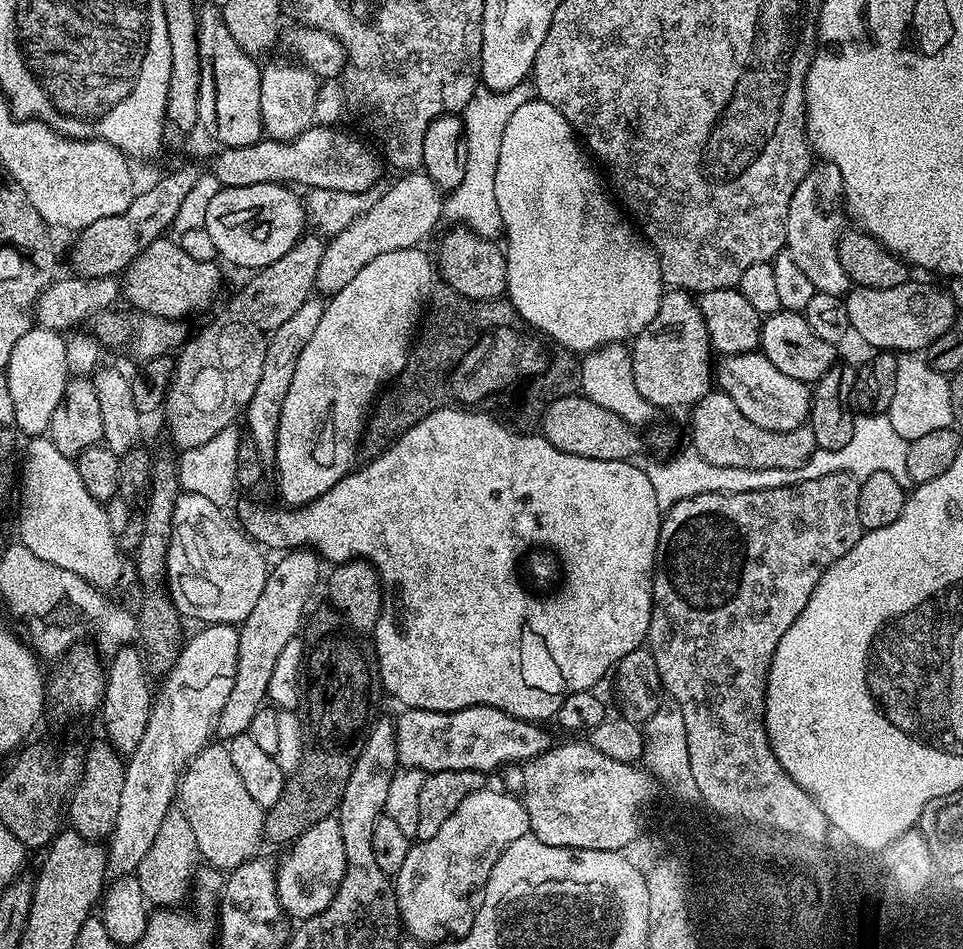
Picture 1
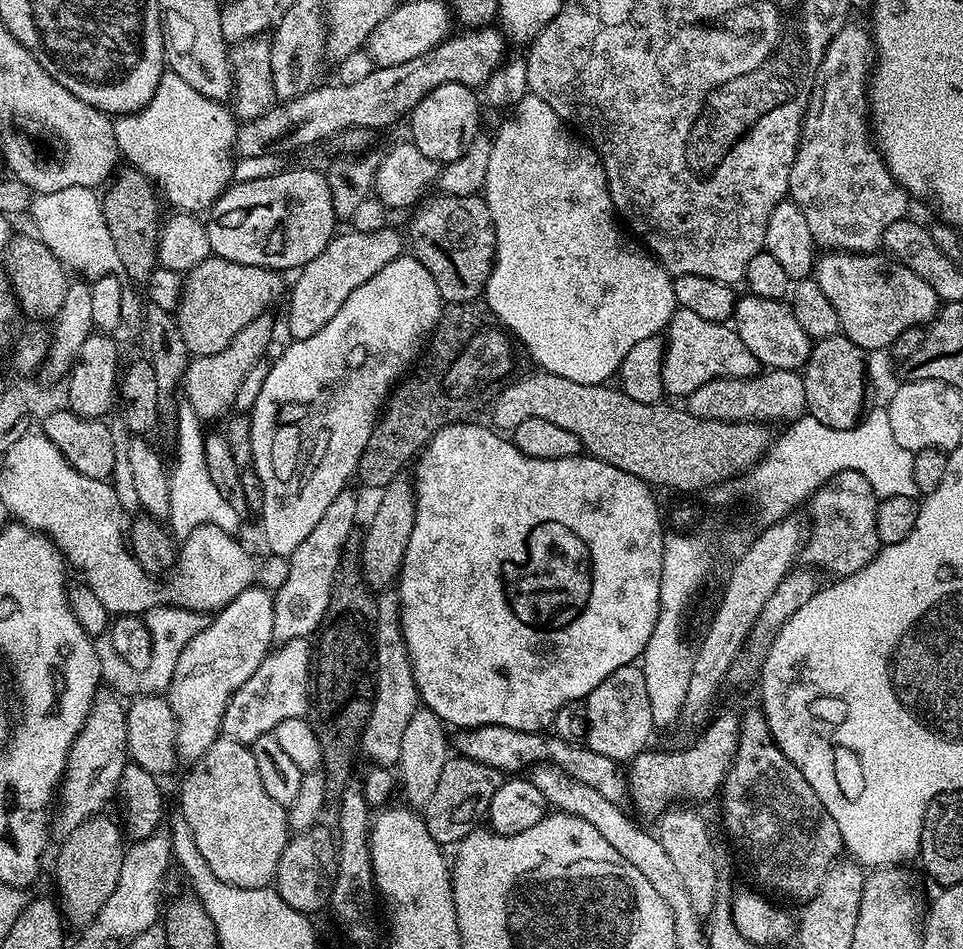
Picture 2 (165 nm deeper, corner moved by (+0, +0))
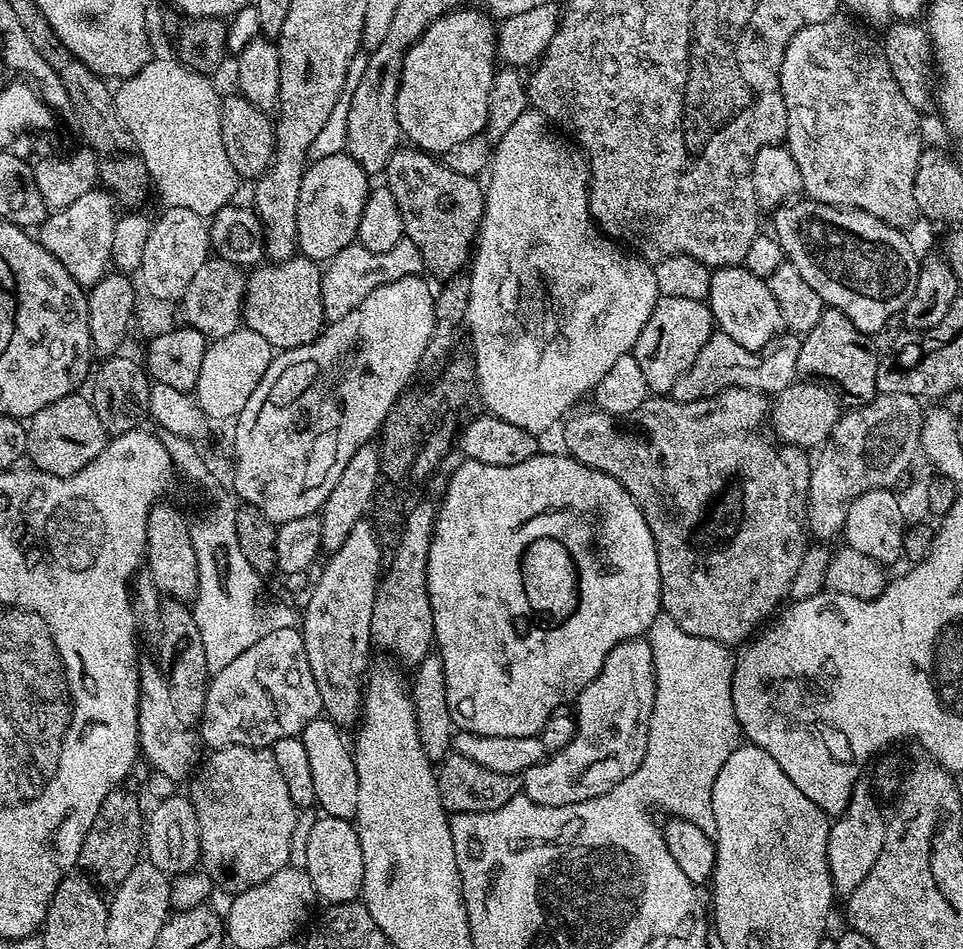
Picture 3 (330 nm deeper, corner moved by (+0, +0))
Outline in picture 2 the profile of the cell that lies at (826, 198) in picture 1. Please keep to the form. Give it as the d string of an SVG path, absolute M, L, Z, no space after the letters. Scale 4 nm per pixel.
M849 22L844 25L842 30L838 30L838 34L834 34L834 38L830 42L830 46L826 48L826 54L822 58L822 66L818 66L818 74L816 81L812 87L812 93L808 99L808 109L804 115L804 125L800 131L800 145L796 151L794 158L794 166L790 170L790 186L788 187L788 196L798 206L798 210L802 210L802 214L806 218L806 223L810 226L810 234L817 245L824 250L835 250L837 252L871 252L875 253L881 247L884 239L884 231L895 220L903 220L909 215L908 203L910 197L904 191L901 184L897 184L892 177L892 172L888 168L888 164L884 161L880 154L880 149L874 143L873 133L870 131L870 105L868 103L868 85L870 83L870 73L874 67L876 58L876 50L874 41L867 27L859 28L855 22Z

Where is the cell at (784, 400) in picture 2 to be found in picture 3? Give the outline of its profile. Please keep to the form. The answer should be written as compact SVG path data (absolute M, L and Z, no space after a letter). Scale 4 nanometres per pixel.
M713 331L712 337L702 346L698 358L694 358L694 366L686 374L682 374L674 382L670 393L671 399L680 404L706 400L709 396L717 396L725 388L749 388L755 392L775 394L786 390L796 379L796 363L801 337L796 334L781 334L759 352L746 350L746 346L738 346L734 338L725 332Z

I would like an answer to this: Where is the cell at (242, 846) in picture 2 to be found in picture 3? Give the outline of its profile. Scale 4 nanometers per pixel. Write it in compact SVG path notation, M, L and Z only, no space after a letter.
M235 744L209 751L195 769L191 782L190 799L197 811L201 836L200 859L203 871L208 873L213 885L220 887L221 884L229 894L237 894L289 867L290 838L294 834L298 809L290 798L290 790L286 790L286 782L271 750Z

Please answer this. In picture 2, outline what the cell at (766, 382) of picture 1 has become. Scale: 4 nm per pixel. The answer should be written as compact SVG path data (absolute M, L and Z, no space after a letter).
M677 307L670 318L664 341L664 361L662 362L662 382L665 393L670 397L687 398L698 386L706 386L711 380L738 378L745 380L748 376L758 376L762 365L750 354L750 349L738 338L731 323L706 322L698 318L694 310Z

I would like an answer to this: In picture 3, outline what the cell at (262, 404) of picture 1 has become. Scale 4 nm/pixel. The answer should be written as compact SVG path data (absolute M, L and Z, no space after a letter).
M407 238L398 242L394 250L386 250L382 254L374 254L363 248L359 242L353 242L338 254L334 254L332 260L327 261L322 272L322 306L324 307L324 319L331 322L346 318L370 290L382 286L386 282L398 282L403 276L418 276L425 271L422 254L418 254L418 246Z

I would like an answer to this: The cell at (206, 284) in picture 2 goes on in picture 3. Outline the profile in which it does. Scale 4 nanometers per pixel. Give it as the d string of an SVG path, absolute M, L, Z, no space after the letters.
M308 256L264 262L247 273L243 323L262 334L273 350L297 348L314 342L326 327L322 306L322 268Z

